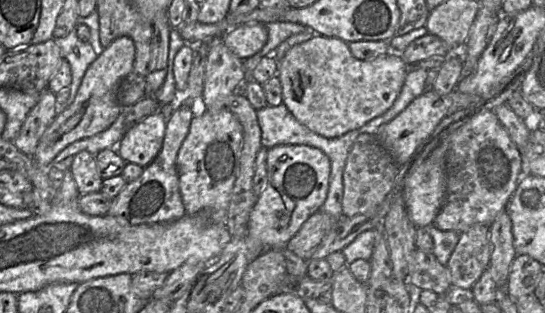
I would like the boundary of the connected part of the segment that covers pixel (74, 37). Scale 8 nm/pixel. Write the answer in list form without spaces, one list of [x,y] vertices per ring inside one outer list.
[[[76,24],[68,35],[55,38],[57,45],[61,49],[63,59],[68,61],[72,73],[72,82],[68,87],[70,94],[66,105],[72,104],[86,70],[98,57],[88,41],[79,39],[77,29],[78,26]]]

